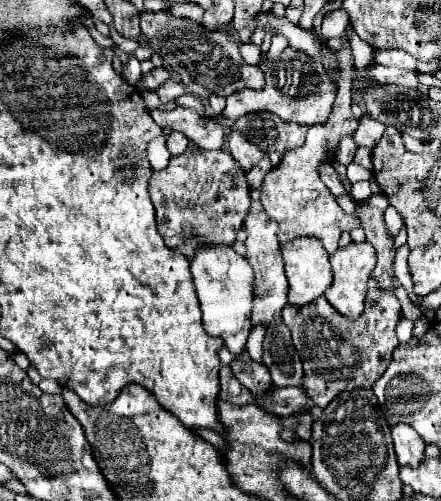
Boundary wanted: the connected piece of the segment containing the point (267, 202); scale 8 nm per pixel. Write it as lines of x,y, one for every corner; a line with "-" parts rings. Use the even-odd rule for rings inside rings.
344,33
342,37
342,49
340,49
340,59
338,65
344,67
344,73
340,75
338,87
336,87
336,101
332,107
332,113
324,125
312,125
306,143
300,149
288,151
282,155
282,161
278,167
274,167
266,177
264,185
260,189
260,203
266,209
268,217
278,221
278,241
288,243
296,237
318,237
328,253
334,253
338,249
338,239
342,231
352,231
360,227
360,219
356,215
346,215
332,193
328,193
328,187
320,181
318,177
318,165
322,161
330,161
326,157
326,145
336,147
340,137
346,133
352,133
358,129
358,121
354,119
350,111
350,101
352,101
352,73
348,69
354,69
354,57
352,57
352,47
350,47
350,37

